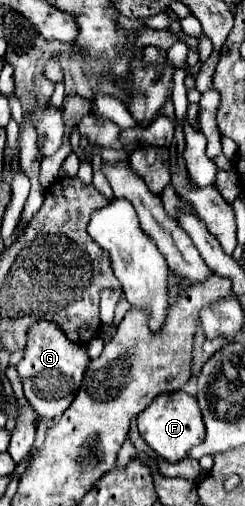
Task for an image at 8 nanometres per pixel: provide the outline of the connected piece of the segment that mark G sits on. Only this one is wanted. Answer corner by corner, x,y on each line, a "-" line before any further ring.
41,320
41,324
33,324
25,348
23,392
41,418
47,420
59,418
71,406
71,402
79,392
87,364
89,364
89,356
85,346
69,342
55,324
45,324
45,320

